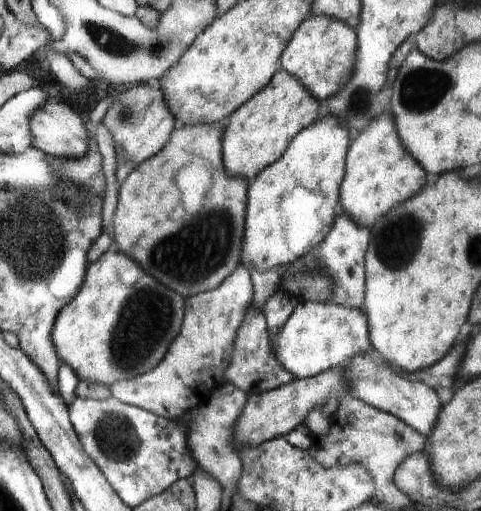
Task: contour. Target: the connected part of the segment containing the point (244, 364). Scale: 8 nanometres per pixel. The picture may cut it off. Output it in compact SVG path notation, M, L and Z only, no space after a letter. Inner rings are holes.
M250 307L238 328L234 345L231 364L224 373L224 382L232 382L236 388L240 388L246 394L257 394L294 381L295 375L286 371L280 361L274 357L268 323L262 309Z

